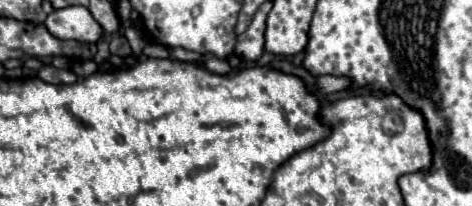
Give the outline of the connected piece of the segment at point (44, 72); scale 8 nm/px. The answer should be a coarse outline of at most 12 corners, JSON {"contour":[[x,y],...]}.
{"contour":[[43,66],[39,78],[49,84],[71,84],[77,76],[71,70]]}

